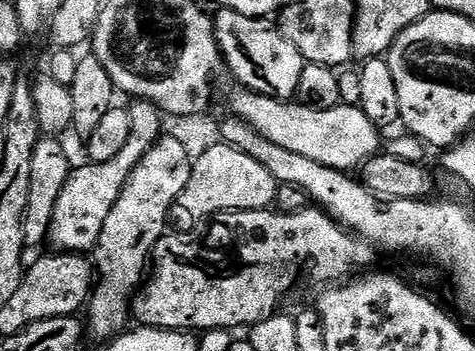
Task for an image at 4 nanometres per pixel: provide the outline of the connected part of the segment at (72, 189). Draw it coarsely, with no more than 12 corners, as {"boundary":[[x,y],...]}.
{"boundary":[[135,101],[121,153],[76,166],[47,239],[91,253],[125,181],[159,138],[161,112]]}

